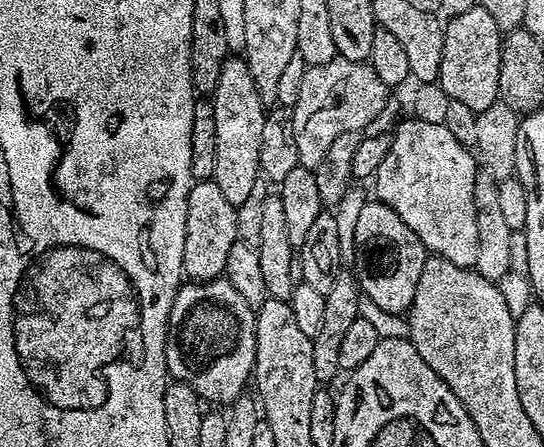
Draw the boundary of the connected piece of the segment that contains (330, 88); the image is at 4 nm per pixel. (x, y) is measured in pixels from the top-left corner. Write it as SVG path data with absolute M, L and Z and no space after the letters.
M337 57L329 61L329 65L308 67L301 79L301 97L297 97L297 105L291 112L293 129L297 133L299 165L312 169L321 165L336 137L341 137L341 133L367 129L388 100L389 89L385 81L373 73L370 62L358 63Z

